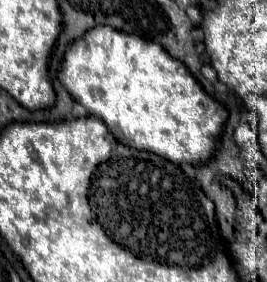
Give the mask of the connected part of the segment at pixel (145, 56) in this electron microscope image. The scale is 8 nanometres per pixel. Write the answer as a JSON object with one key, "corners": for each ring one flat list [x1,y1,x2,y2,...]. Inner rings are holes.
{"corners":[[110,26,92,28,68,46,58,70,58,80,72,94,72,98,88,110,90,116,106,122,118,142,126,142,126,146,134,146,136,150,162,154,162,158,174,164,186,162,198,166,208,162,218,144,220,130,228,118,224,106,220,106,202,90,202,86,180,60,166,54,166,50,154,42,146,42,134,34,124,34]]}

